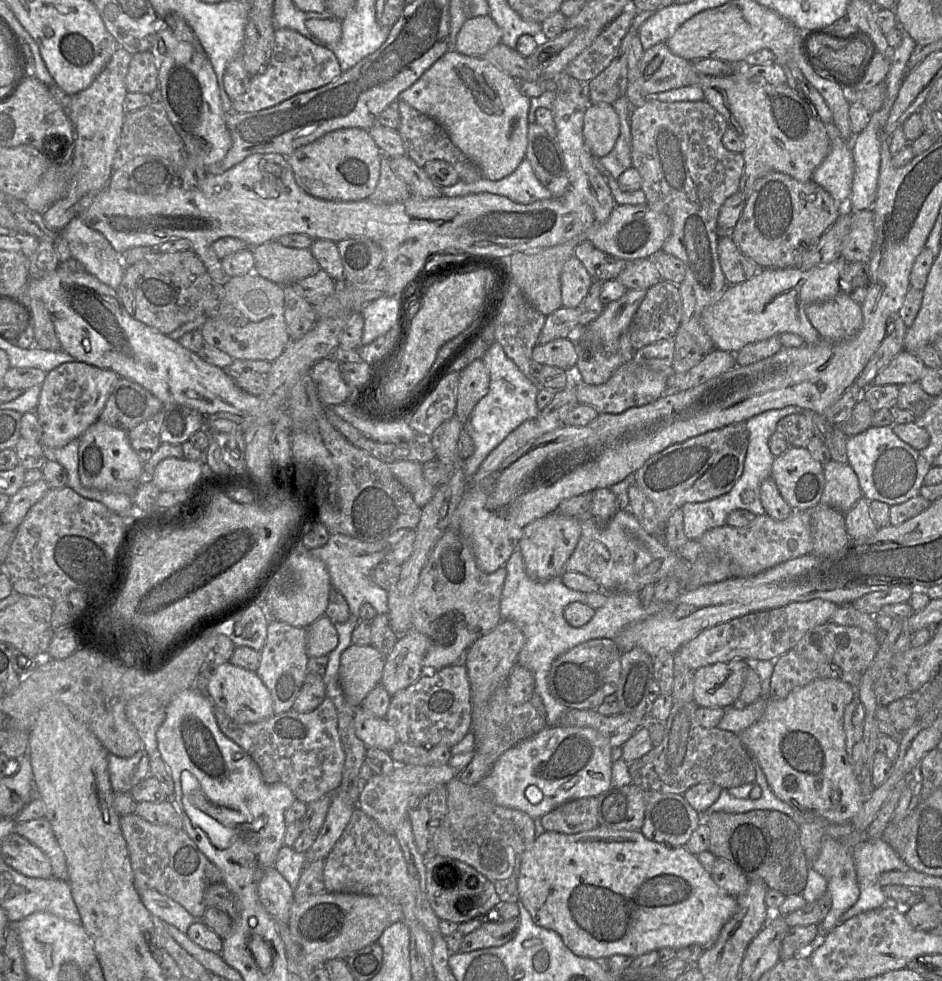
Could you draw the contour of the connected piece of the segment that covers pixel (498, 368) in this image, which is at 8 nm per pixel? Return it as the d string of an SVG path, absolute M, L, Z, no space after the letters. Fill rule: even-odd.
M498 341L492 343L482 360L489 372L490 384L487 394L479 400L464 422L464 429L475 446L474 453L464 460L467 479L476 473L483 460L510 432L524 421L535 418L540 412L536 404L539 387L521 372Z

